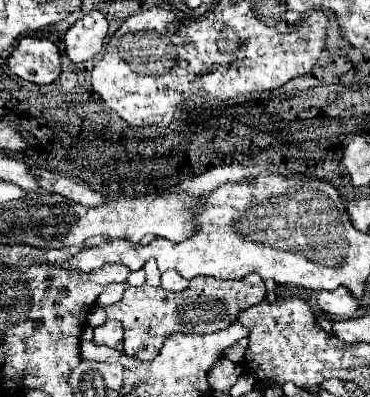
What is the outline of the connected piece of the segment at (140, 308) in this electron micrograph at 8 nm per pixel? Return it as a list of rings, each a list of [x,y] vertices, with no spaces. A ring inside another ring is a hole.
[[[246,275],[238,281],[218,281],[214,277],[196,277],[190,287],[174,293],[148,283],[140,287],[128,287],[124,297],[106,307],[108,319],[122,321],[124,325],[124,353],[140,361],[150,361],[162,349],[162,343],[172,333],[204,335],[226,329],[238,321],[240,311],[262,303],[266,297],[266,285],[260,275]]]

